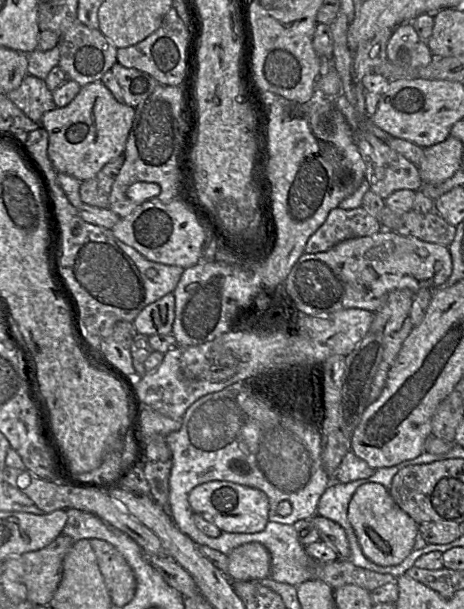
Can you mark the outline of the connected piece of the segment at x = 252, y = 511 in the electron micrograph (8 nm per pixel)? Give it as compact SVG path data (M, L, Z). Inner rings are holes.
M214 480L194 487L188 495L195 513L215 524L222 532L261 532L269 522L269 499L261 490L230 481Z

